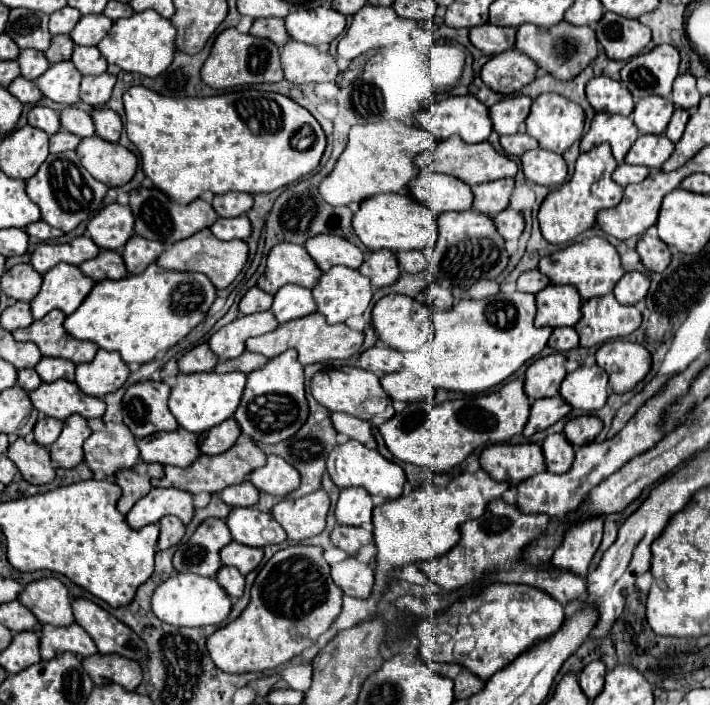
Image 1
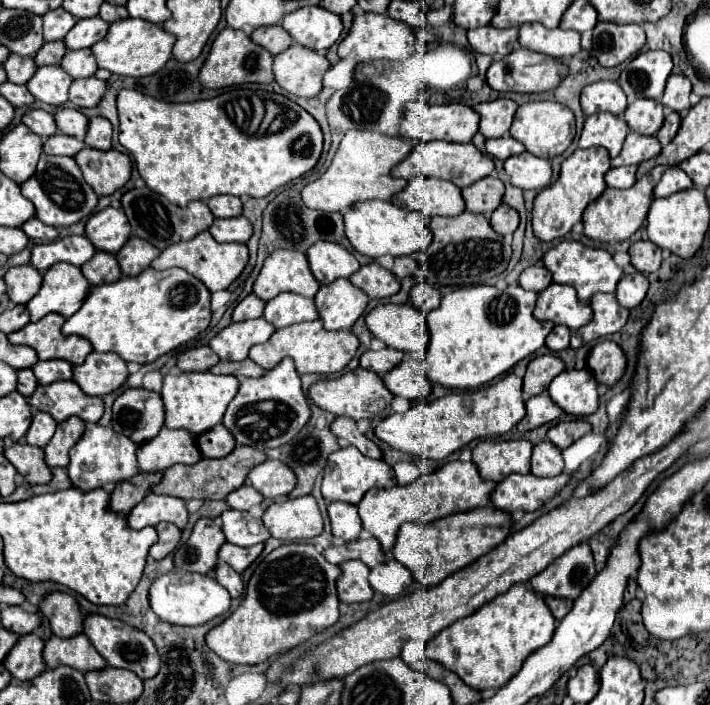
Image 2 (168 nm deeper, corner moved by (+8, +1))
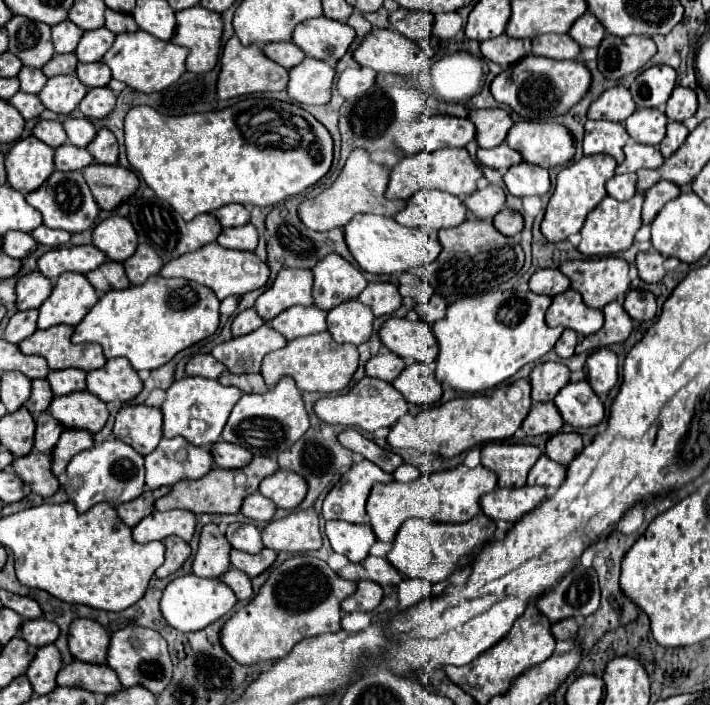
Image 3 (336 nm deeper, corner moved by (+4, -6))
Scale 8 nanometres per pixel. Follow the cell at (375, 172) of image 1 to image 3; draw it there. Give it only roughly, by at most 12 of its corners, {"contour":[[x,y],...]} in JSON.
{"contour":[[367,150],[347,158],[325,192],[299,204],[299,220],[327,232],[355,214],[393,218],[389,168]]}

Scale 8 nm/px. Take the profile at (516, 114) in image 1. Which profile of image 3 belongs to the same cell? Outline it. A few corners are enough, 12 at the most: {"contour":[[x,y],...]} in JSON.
{"contour":[[501,108],[473,110],[479,148],[503,144],[513,126]]}

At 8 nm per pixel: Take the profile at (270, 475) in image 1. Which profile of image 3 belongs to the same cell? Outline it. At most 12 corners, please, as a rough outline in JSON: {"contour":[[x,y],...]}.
{"contour":[[291,470],[261,482],[259,492],[277,508],[293,510],[307,482]]}

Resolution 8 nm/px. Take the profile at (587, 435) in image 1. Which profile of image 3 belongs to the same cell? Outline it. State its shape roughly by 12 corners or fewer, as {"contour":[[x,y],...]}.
{"contour":[[557,432],[545,454],[563,466],[583,450],[581,434]]}

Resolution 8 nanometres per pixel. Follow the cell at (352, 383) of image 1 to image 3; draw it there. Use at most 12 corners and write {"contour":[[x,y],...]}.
{"contour":[[365,376],[321,398],[327,424],[375,432],[407,414],[393,384]]}

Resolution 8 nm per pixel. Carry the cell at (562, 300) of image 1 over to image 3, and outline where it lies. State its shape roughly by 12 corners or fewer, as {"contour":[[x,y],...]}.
{"contour":[[579,292],[553,296],[545,320],[589,336],[603,312],[585,306]]}

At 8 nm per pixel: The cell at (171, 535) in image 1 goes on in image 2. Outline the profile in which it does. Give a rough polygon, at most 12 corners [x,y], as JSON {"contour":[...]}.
{"contour":[[159,523],[159,539],[151,547],[153,559],[169,555],[181,531],[171,523]]}

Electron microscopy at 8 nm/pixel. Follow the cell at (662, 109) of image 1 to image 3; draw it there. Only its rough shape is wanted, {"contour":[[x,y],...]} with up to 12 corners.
{"contour":[[639,108],[625,122],[635,142],[659,146],[667,116]]}

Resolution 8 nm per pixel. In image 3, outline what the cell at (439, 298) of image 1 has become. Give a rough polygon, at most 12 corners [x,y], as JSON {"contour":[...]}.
{"contour":[[433,294],[415,310],[421,320],[433,324],[445,316],[447,302]]}

